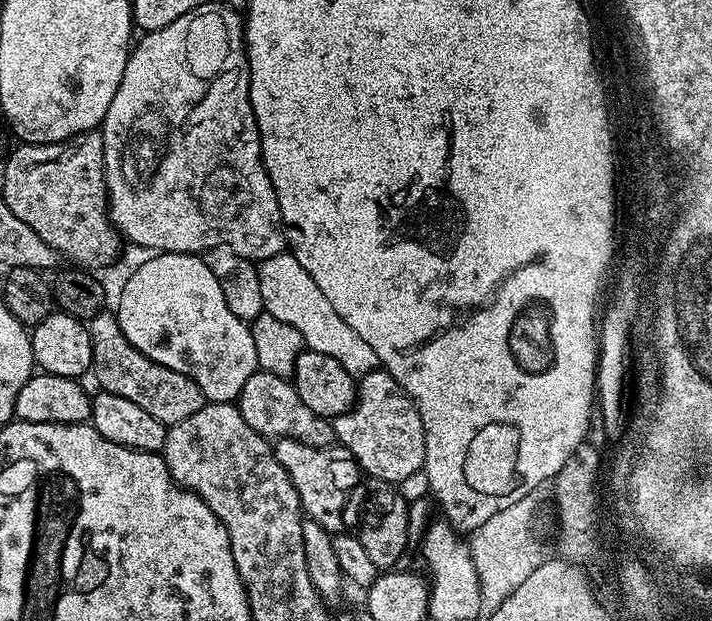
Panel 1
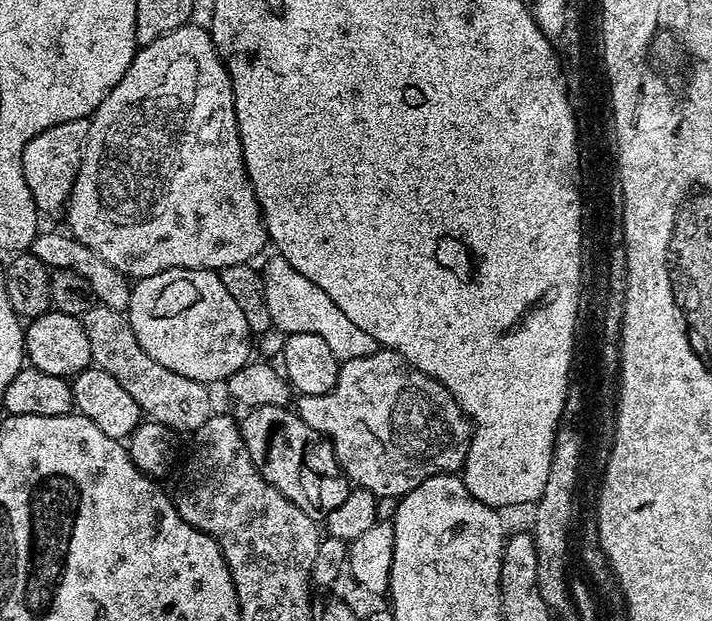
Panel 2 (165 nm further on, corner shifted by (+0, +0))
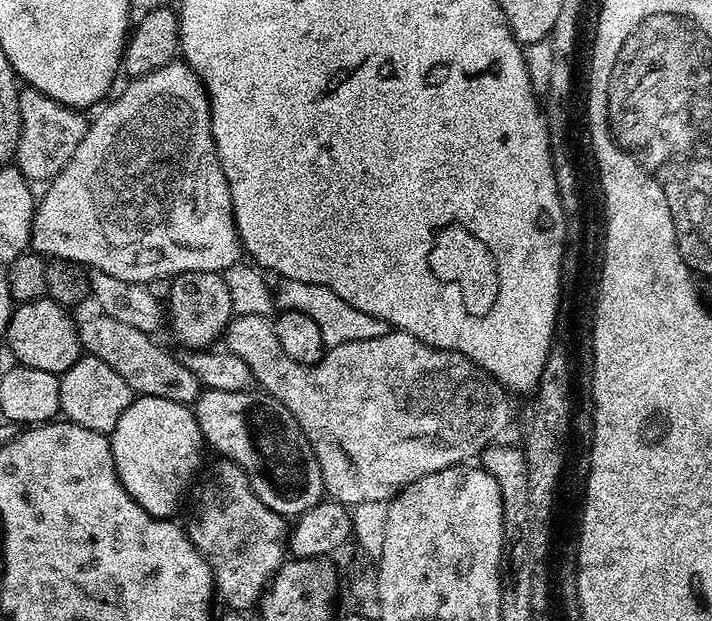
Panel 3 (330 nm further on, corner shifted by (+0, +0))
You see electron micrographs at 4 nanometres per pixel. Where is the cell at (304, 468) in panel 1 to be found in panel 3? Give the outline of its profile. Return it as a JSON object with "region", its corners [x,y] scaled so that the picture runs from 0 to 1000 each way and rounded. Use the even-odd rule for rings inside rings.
{"region":[[[288,625],[275,643],[272,665],[285,713],[340,754],[357,795],[379,821],[400,834],[414,834],[456,804],[452,757],[430,699],[413,680],[413,667],[383,638],[360,628],[313,631]]]}

